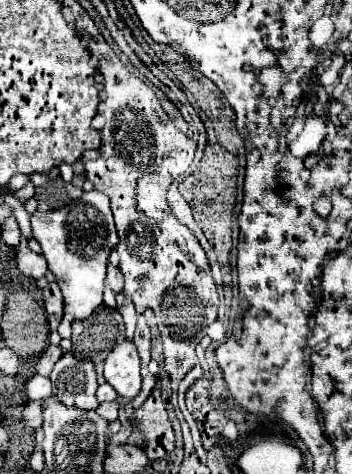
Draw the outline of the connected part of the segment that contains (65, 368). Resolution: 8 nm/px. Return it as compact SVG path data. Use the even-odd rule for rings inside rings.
M65 352L63 358L51 370L53 396L65 406L75 406L81 410L97 410L99 402L95 398L97 378L93 362L77 360L71 352Z

